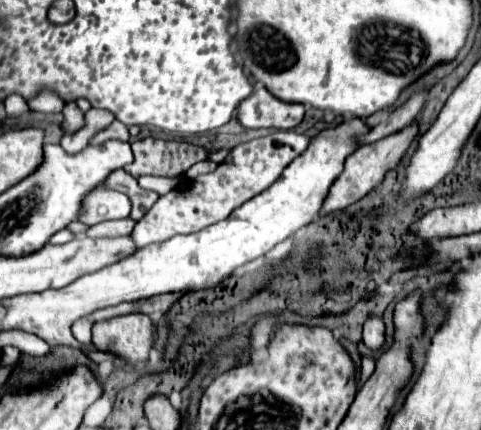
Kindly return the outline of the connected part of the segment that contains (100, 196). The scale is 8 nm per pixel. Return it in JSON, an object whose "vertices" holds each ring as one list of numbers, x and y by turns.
{"vertices":[[99,186,91,194,85,196,83,212,79,220,85,222,87,226,93,226,105,220,127,218,129,212,131,212,131,202,129,198,125,198,125,194,115,192,115,190,105,190]]}

